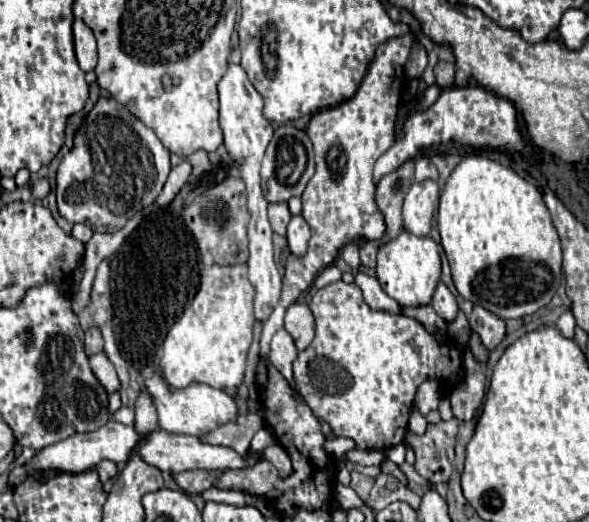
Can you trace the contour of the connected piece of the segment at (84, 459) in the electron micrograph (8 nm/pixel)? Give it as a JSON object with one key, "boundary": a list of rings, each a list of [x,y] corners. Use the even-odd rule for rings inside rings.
{"boundary":[[[109,420],[107,424],[103,424],[101,428],[97,428],[93,432],[73,434],[67,440],[61,440],[57,444],[43,448],[41,454],[33,460],[39,460],[39,470],[47,470],[47,468],[55,470],[57,468],[61,472],[85,472],[85,470],[95,468],[103,458],[111,460],[115,464],[125,464],[131,450],[135,446],[139,446],[139,440],[141,440],[141,436],[135,432],[133,426],[125,426],[125,424],[119,424],[115,420]]]}

